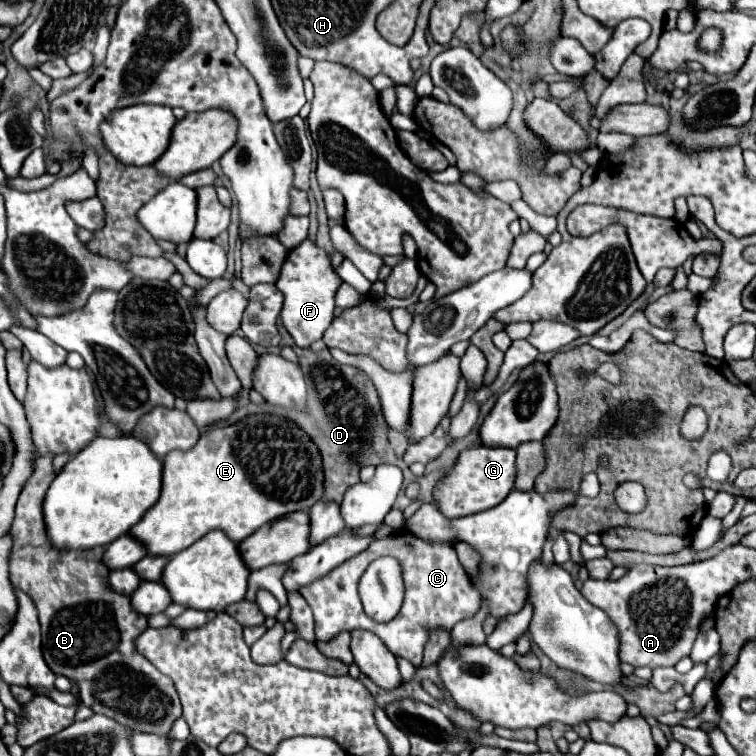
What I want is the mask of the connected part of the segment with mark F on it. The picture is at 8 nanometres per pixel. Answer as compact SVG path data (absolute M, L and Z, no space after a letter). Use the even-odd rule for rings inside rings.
M305 240L297 248L293 248L281 268L281 276L275 286L283 292L285 302L281 310L281 320L287 332L293 336L295 344L305 348L323 336L323 332L333 322L335 310L335 292L341 286L341 278L335 274L329 256L311 240Z

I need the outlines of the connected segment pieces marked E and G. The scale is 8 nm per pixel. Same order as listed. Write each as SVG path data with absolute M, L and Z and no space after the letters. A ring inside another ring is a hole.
M251 414L235 424L211 428L191 450L173 450L163 460L163 490L157 504L129 530L153 556L173 556L211 530L223 530L231 540L245 540L263 524L289 512L309 510L323 498L323 462L311 436L295 422L275 414Z
M483 444L463 450L455 466L435 488L433 498L439 502L441 514L445 514L447 518L461 518L501 504L515 484L515 456L517 452L513 448L487 448Z

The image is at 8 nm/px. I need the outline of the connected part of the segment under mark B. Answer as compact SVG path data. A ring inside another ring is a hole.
M39 456L35 462L35 472L25 482L17 508L15 508L15 520L11 526L13 536L13 552L9 560L11 568L11 582L27 592L37 610L39 610L39 622L41 622L41 634L43 634L43 656L49 668L55 674L63 674L69 680L75 680L79 686L81 702L89 706L97 714L105 714L137 732L155 732L155 734L167 734L173 726L173 722L181 716L181 702L175 690L173 680L169 680L165 674L161 674L145 656L141 656L135 650L135 640L141 632L147 630L149 618L141 616L131 606L131 598L125 594L113 592L109 588L109 568L103 564L103 546L89 548L89 550L67 550L61 552L59 548L53 548L49 544L49 538L45 536L45 522L43 522L43 498L57 476L57 470L53 468L55 456Z

